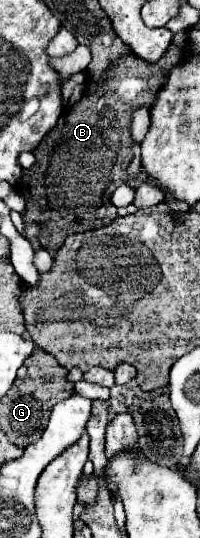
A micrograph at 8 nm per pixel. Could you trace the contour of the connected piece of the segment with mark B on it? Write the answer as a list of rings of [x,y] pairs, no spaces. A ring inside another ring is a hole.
[[[170,46],[166,50],[166,54],[162,56],[162,60],[152,64],[152,66],[136,56],[120,58],[120,62],[108,70],[108,78],[104,82],[106,86],[102,84],[100,94],[104,94],[104,92],[106,94],[102,98],[98,98],[98,102],[96,102],[94,90],[86,92],[78,104],[74,104],[62,112],[56,128],[42,140],[40,148],[36,148],[36,152],[34,152],[36,164],[32,168],[24,170],[24,174],[18,182],[18,188],[22,188],[22,190],[18,190],[18,192],[26,200],[26,212],[22,218],[26,218],[26,222],[34,220],[40,226],[38,238],[40,238],[42,248],[48,250],[48,254],[56,256],[56,252],[64,244],[66,236],[70,236],[74,232],[88,232],[88,230],[102,228],[102,226],[108,226],[110,222],[114,222],[116,220],[116,206],[112,204],[110,196],[120,184],[134,182],[134,186],[140,186],[142,182],[152,180],[150,174],[144,170],[140,170],[138,176],[134,176],[134,178],[128,174],[128,166],[134,158],[132,146],[136,144],[132,140],[132,134],[130,134],[130,120],[138,108],[142,108],[142,106],[150,108],[154,104],[158,90],[166,84],[170,70],[182,62],[182,56],[184,54],[180,48]]]

